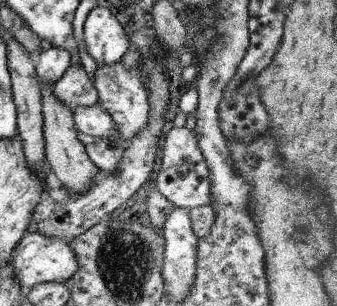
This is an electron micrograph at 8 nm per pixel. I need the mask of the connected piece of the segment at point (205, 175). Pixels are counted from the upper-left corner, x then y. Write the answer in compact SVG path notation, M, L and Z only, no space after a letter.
M172 126L163 138L165 139L163 141L163 157L159 161L161 171L158 171L159 175L156 180L161 195L164 195L165 199L173 202L177 207L183 207L189 211L195 207L201 207L201 205L211 206L213 197L211 197L209 169L199 145L197 145L197 135L187 127L178 129Z

